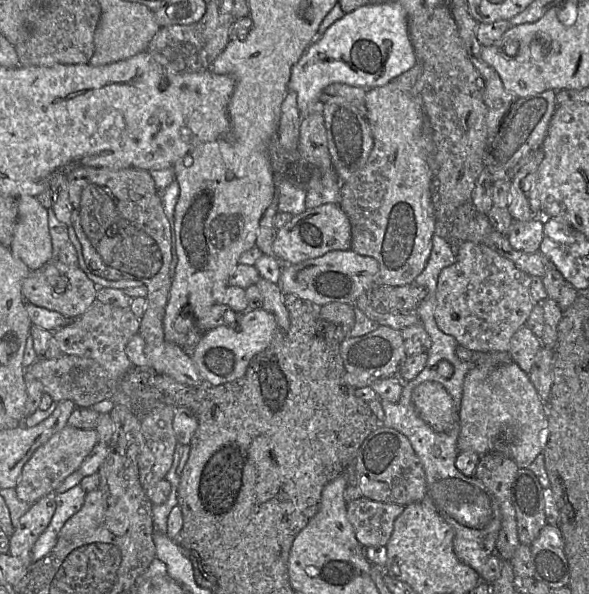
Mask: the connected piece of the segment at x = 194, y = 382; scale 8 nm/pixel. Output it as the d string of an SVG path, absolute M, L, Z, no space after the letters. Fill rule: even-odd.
M136 334L127 343L125 354L134 366L150 367L183 385L198 387L204 383L190 352L174 343L164 341L160 345L148 345Z

